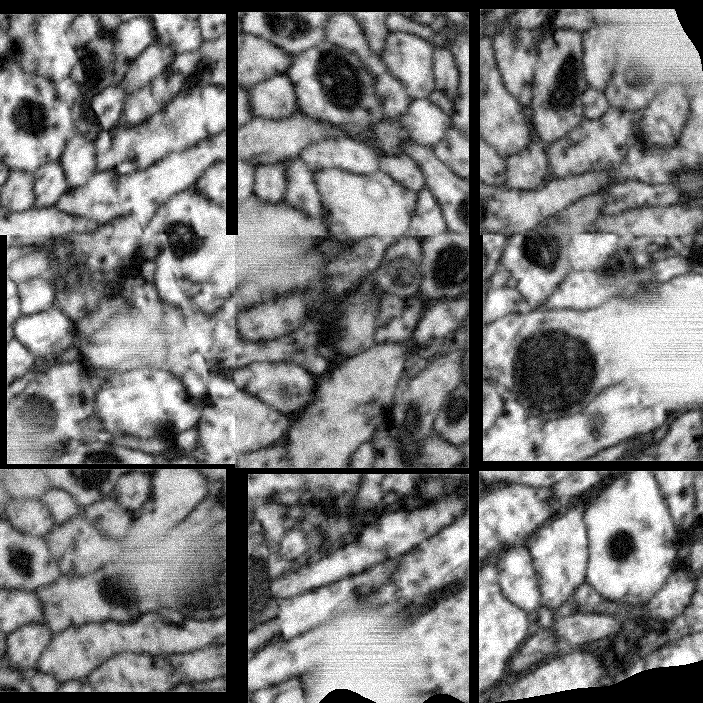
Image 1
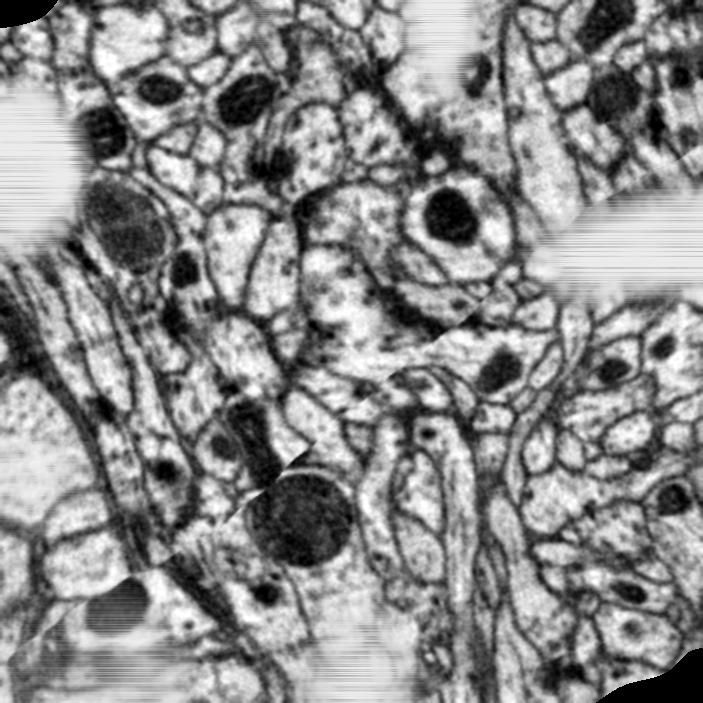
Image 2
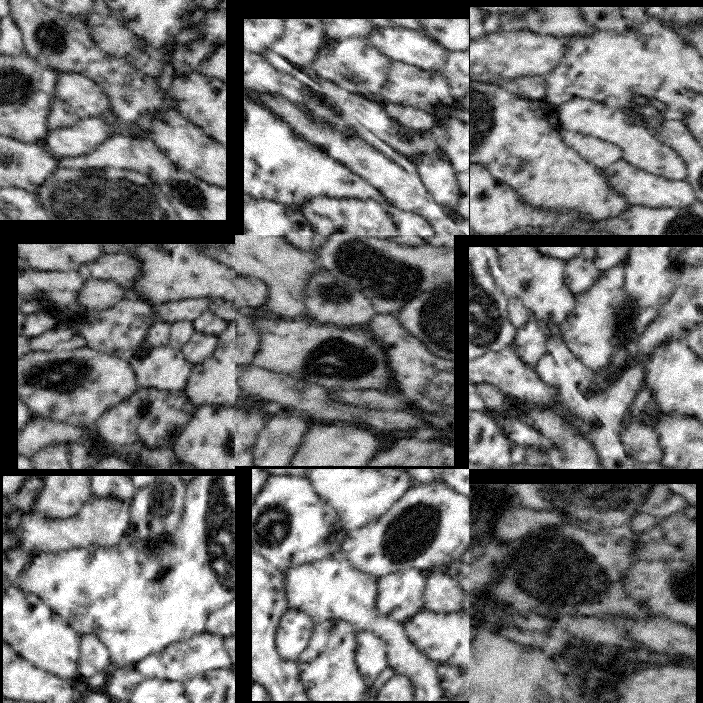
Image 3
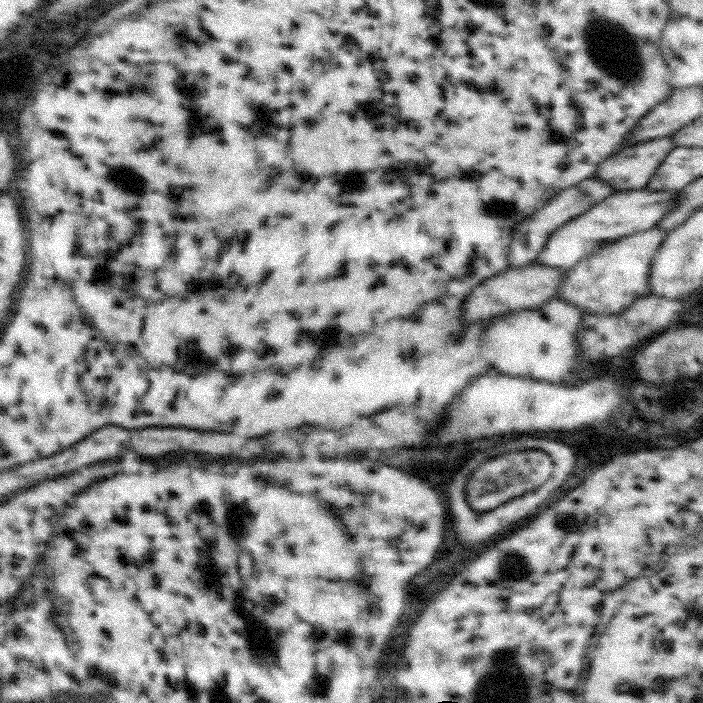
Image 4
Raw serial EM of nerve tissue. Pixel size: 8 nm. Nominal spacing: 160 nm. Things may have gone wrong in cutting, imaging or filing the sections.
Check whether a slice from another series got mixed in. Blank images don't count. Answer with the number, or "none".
4

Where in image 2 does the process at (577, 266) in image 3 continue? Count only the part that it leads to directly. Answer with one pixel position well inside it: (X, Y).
(570, 451)

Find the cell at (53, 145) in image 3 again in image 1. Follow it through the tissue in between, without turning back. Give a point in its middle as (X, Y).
(176, 489)

